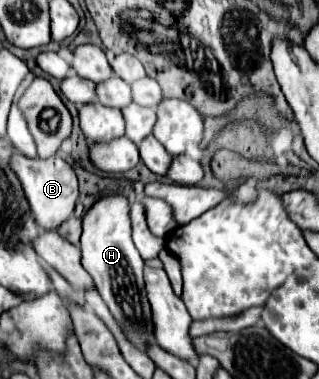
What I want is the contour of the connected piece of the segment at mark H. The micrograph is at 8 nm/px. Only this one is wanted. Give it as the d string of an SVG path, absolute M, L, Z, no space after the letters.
M107 196L91 206L83 216L83 234L81 234L81 264L95 282L97 292L111 310L119 328L127 340L139 348L147 350L153 340L153 312L147 300L147 290L143 282L143 258L139 256L131 240L131 220L129 220L129 202L123 196Z

